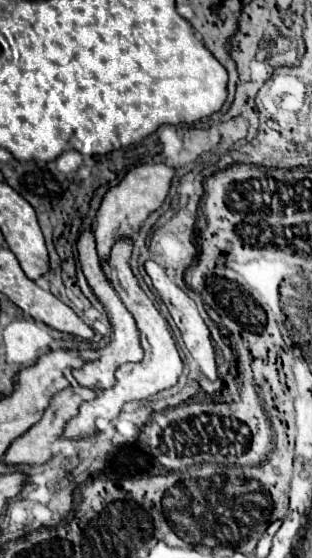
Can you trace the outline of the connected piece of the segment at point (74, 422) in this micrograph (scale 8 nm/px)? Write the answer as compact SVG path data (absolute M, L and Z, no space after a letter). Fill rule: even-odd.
M121 239L115 243L115 247L111 249L111 257L109 257L109 267L107 267L107 277L111 279L111 285L113 289L117 291L119 299L125 303L125 307L131 311L131 315L135 317L135 323L137 323L137 329L139 329L139 337L141 337L141 347L145 351L145 357L139 361L139 363L127 363L127 365L121 365L117 371L115 371L115 379L117 383L111 387L111 389L105 389L101 391L99 397L95 397L93 401L87 401L79 407L79 413L69 419L63 427L63 433L61 437L63 439L75 439L83 433L87 435L95 435L97 431L97 425L95 421L97 419L115 419L115 411L121 411L121 407L127 403L127 401L141 401L141 399L147 399L147 397L153 397L157 395L159 391L163 389L169 389L177 383L181 371L183 371L183 361L177 353L177 347L175 347L175 341L169 333L169 325L167 321L163 319L163 315L155 309L155 305L151 303L151 299L141 291L135 275L131 273L129 269L129 257L131 257L131 249L133 249L133 243L131 239Z

